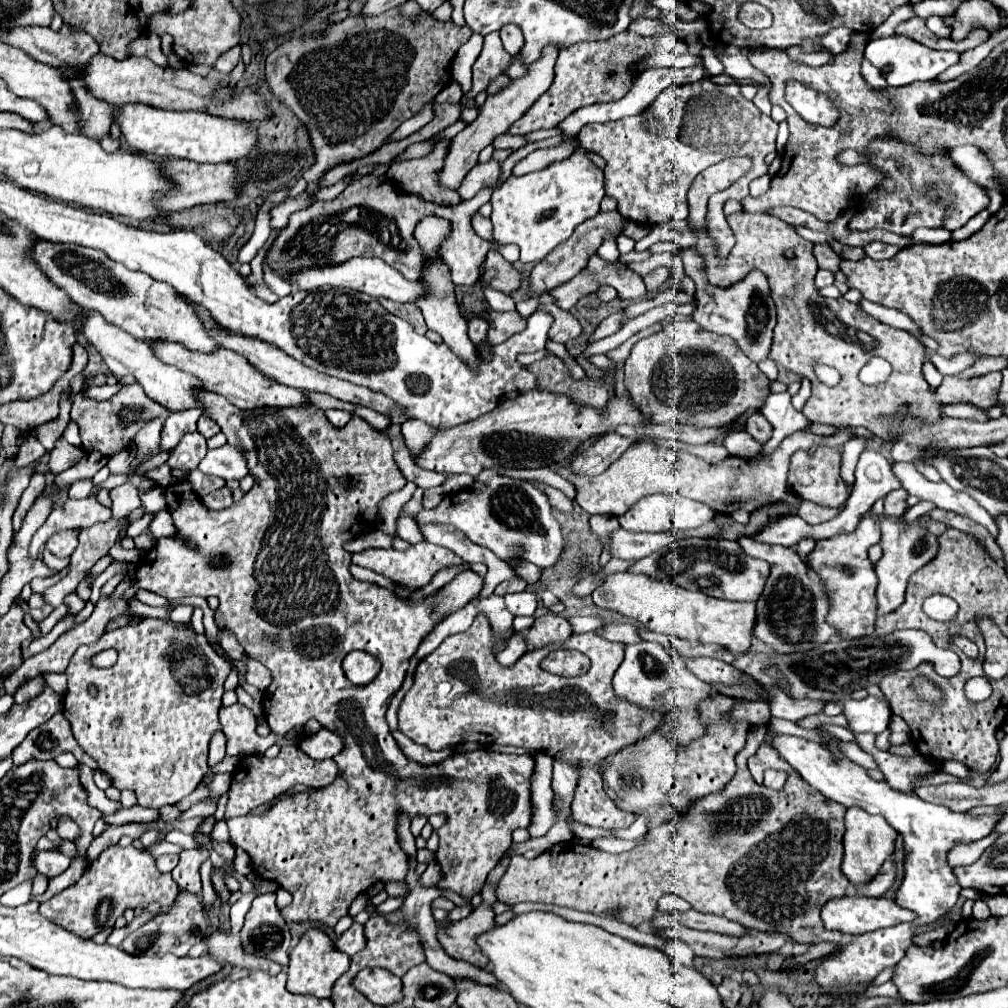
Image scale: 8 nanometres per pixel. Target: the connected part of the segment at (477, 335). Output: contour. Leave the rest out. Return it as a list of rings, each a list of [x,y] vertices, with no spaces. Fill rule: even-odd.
[[[473,318],[469,322],[469,338],[473,340],[475,346],[487,340],[487,328],[489,328],[489,324],[483,318]]]

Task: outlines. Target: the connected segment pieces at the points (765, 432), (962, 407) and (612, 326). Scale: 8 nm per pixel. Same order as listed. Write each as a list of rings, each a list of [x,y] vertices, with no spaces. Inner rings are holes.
[[[761,412],[751,414],[751,416],[747,418],[743,430],[745,430],[753,440],[757,440],[759,444],[765,444],[765,442],[771,438],[771,434],[773,434],[771,422],[769,422]]]
[[[957,404],[942,406],[943,414],[955,418],[969,418],[975,421],[984,422],[989,420],[988,415],[983,409],[970,404]]]
[[[619,310],[617,314],[613,314],[613,316],[609,316],[607,320],[603,320],[603,322],[597,326],[597,330],[589,336],[587,344],[591,344],[593,340],[601,340],[601,338],[605,338],[605,336],[611,336],[611,334],[615,334],[619,328],[621,328],[621,310]]]

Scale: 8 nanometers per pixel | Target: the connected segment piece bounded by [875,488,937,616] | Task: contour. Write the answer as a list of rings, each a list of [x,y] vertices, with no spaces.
[[[897,488],[893,492],[887,494],[885,502],[885,514],[887,514],[887,522],[881,524],[881,548],[883,548],[883,556],[879,558],[879,562],[875,562],[875,574],[879,578],[877,584],[877,616],[885,616],[891,610],[897,610],[903,600],[905,600],[905,586],[909,576],[919,570],[921,566],[925,566],[937,550],[937,536],[925,532],[919,524],[913,526],[905,526],[901,524],[897,518],[907,510],[907,492],[903,488]]]

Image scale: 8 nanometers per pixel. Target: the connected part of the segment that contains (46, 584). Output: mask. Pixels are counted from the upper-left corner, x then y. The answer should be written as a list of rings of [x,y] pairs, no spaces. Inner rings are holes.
[[[68,566],[55,576],[47,578],[40,578],[40,577],[34,578],[30,582],[32,592],[34,594],[42,594],[46,589],[59,582],[64,576],[67,575],[67,573],[68,573]]]

